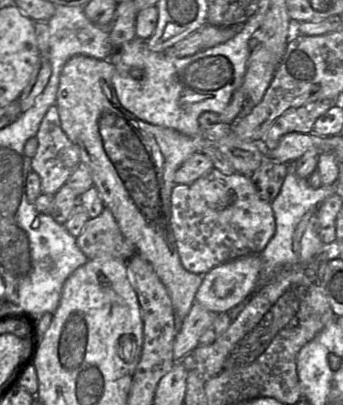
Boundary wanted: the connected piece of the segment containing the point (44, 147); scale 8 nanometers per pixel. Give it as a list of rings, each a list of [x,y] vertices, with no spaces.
[[[56,104],[46,112],[35,137],[38,149],[31,158],[32,170],[40,177],[42,193],[55,195],[80,163],[77,147],[61,128]]]

